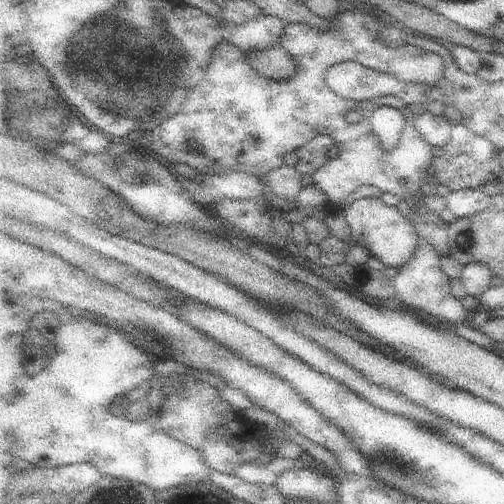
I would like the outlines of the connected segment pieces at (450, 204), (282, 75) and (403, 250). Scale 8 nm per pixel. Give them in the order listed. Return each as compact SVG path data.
M460 189L451 191L444 199L447 208L457 217L469 217L486 210L495 198L488 196L482 189Z
M282 45L248 53L246 58L258 74L275 81L288 81L299 68Z
M380 197L360 198L349 201L343 209L343 217L346 219L351 237L363 247L369 248L372 257L378 258L384 266L393 266L399 269L414 254L418 244L418 234L410 219L402 214L395 206L388 206Z

